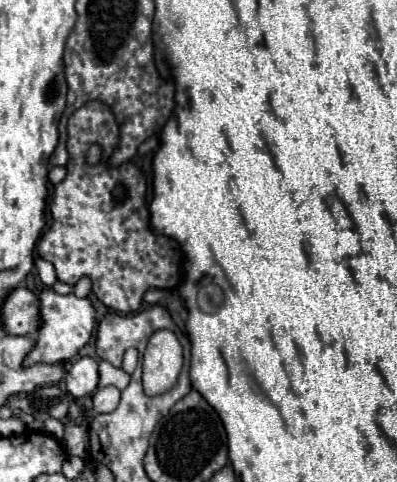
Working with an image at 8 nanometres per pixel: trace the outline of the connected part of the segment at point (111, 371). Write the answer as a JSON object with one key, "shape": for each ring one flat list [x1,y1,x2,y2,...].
{"shape":[[99,360,99,384,97,390,113,384,113,386,119,386,121,390,127,386,129,382,129,374,127,372,119,372,115,366,105,362,105,360]]}

